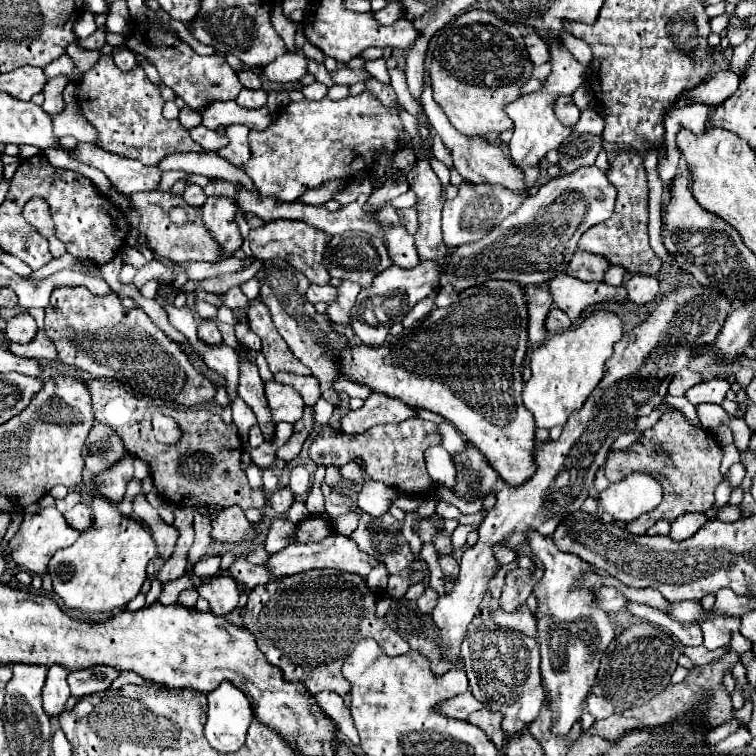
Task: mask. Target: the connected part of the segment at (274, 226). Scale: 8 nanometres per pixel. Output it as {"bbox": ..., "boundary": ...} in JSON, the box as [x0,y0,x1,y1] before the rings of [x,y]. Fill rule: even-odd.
{"bbox":[248,219,330,285],"boundary":[[[282,219],[270,221],[258,229],[250,229],[248,241],[250,241],[254,259],[264,261],[264,259],[278,257],[278,259],[284,259],[294,269],[298,269],[300,273],[304,273],[310,279],[310,283],[326,285],[330,281],[330,275],[328,275],[324,261],[322,261],[322,253],[330,241],[330,235],[314,229],[312,225],[306,225],[302,221],[282,221]]]}

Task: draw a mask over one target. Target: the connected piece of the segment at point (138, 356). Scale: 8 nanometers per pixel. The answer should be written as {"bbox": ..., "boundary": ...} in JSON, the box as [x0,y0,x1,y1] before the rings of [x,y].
{"bbox":[44,287,216,409],"boundary":[[[58,287],[46,307],[44,331],[58,349],[58,361],[92,377],[120,379],[148,399],[190,409],[212,401],[216,395],[216,387],[190,365],[180,345],[168,339],[144,311],[124,309],[118,295],[94,297],[86,287]]]}

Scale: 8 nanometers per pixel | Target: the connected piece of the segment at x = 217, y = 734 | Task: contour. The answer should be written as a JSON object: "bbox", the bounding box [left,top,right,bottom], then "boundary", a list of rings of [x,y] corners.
{"bbox":[204,681,250,751],"boundary":[[[224,681],[216,691],[208,693],[208,721],[204,725],[204,735],[216,751],[238,751],[246,739],[250,721],[250,703],[238,687]]]}

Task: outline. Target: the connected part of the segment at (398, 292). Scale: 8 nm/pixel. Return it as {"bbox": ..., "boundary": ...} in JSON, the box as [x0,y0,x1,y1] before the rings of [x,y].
{"bbox":[350,257,448,345],"boundary":[[[448,257],[442,263],[420,263],[414,269],[400,269],[400,267],[388,267],[388,271],[382,271],[380,275],[376,275],[372,287],[362,289],[356,301],[356,307],[352,311],[352,319],[350,319],[350,327],[354,329],[354,333],[360,337],[362,343],[366,345],[382,345],[390,325],[400,323],[402,317],[424,297],[434,293],[434,287],[438,285],[438,277],[444,269],[444,265],[448,263]]]}

